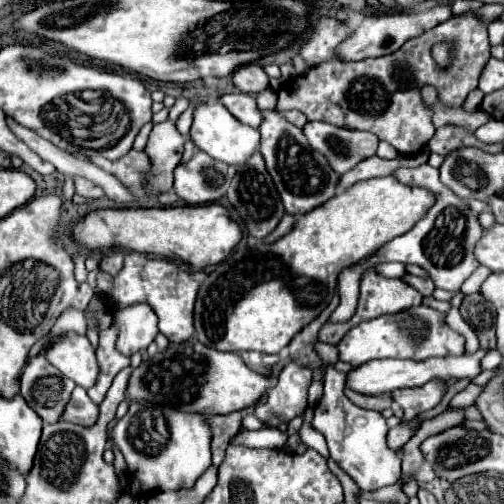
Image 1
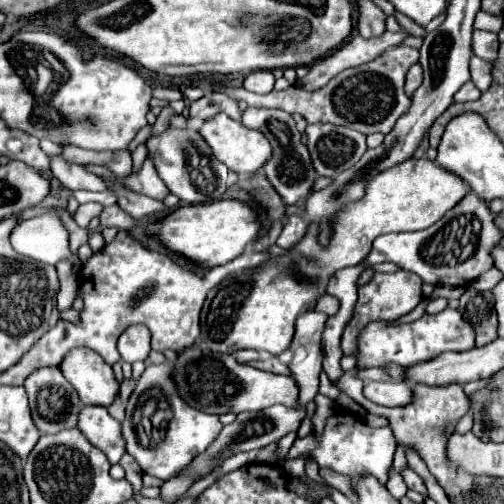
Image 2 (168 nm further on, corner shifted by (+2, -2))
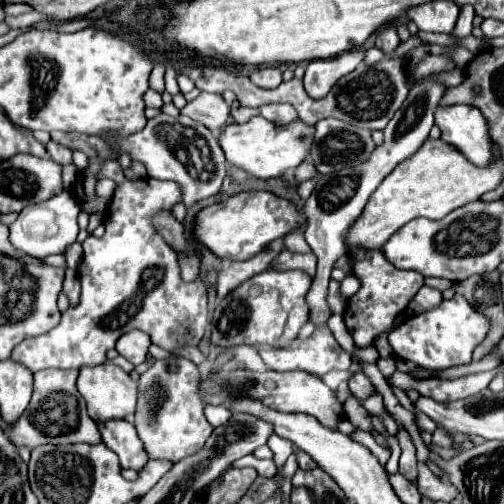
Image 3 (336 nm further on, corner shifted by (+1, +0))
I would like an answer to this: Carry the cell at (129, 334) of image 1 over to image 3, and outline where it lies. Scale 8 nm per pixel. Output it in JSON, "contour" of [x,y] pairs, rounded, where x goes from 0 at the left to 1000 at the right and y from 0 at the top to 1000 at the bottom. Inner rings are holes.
{"contour":[[[260,655],[252,663],[244,663],[236,675],[232,675],[232,698],[252,710],[260,722],[280,722],[288,718],[292,710],[292,694],[300,687],[300,675],[288,659],[280,655]]]}

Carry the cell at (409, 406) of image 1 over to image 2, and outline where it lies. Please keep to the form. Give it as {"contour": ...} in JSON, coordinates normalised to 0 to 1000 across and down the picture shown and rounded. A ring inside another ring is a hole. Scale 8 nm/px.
{"contour":[[[734,758],[722,766],[722,786],[758,806],[806,806],[817,786],[798,758]]]}

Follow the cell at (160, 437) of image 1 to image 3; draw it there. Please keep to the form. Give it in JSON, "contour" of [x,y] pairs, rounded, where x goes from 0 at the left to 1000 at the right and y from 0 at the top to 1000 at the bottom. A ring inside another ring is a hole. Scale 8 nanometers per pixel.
{"contour":[[[371,710],[312,714],[288,742],[280,742],[272,813],[264,821],[264,845],[284,873],[288,897],[300,913],[351,917],[407,881],[423,845],[411,837],[395,786],[395,730]]]}

